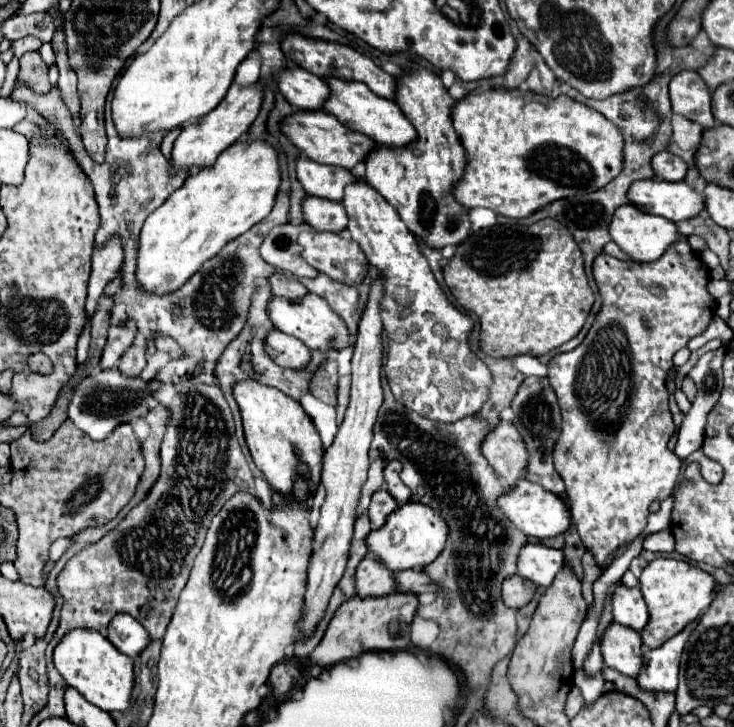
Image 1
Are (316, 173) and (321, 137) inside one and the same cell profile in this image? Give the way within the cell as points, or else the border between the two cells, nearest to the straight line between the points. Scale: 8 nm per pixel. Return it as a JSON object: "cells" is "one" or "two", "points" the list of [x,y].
{"cells":"two","points":[[301,154],[314,162],[339,166],[350,171]]}

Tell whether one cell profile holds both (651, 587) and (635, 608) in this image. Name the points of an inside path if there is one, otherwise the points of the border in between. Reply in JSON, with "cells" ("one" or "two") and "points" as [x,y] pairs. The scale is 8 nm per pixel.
{"cells":"two","points":[[639,585],[649,614],[647,626],[644,626],[644,628],[642,628],[642,631],[639,631]]}

